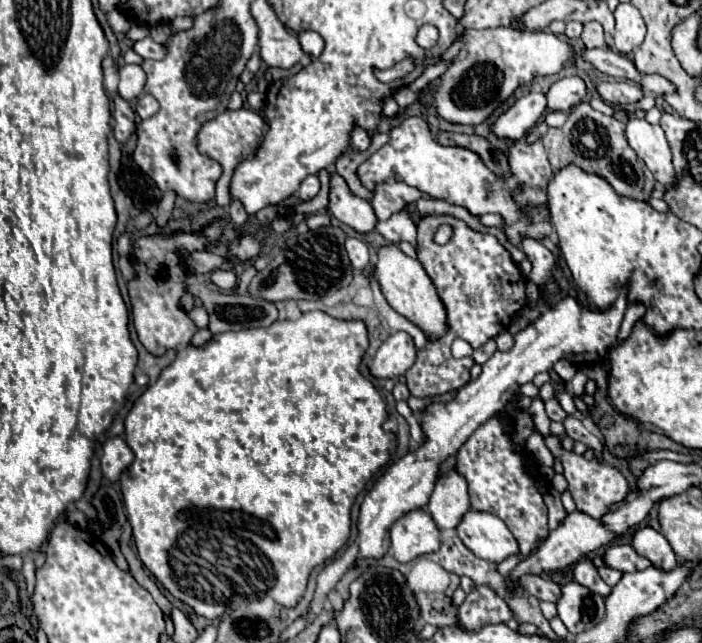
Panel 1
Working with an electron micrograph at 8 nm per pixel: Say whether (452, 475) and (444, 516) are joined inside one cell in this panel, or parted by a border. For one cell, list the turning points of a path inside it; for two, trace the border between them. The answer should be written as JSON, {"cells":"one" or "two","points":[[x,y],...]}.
{"cells":"one","points":[[441,497]]}

